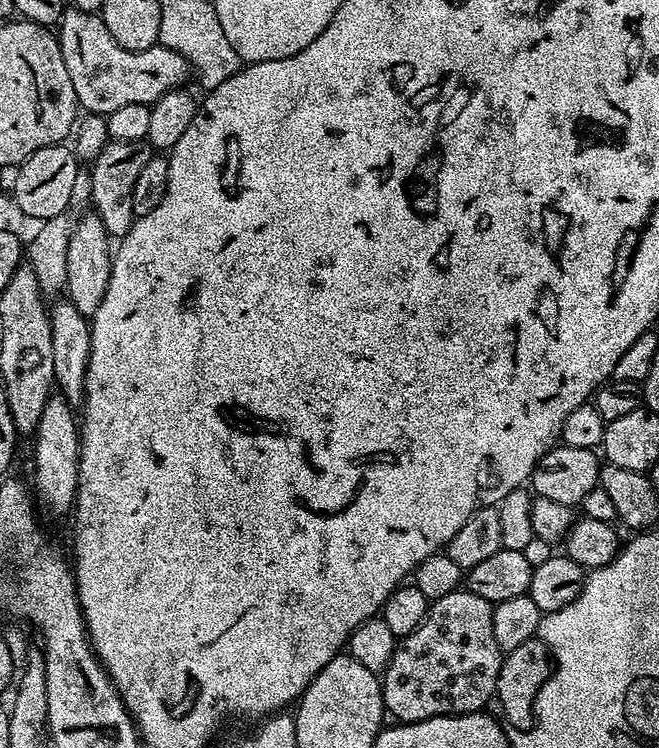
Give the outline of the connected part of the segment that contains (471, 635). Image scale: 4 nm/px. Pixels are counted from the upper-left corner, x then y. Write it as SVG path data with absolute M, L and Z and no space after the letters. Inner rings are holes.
M457 590L438 598L428 605L424 621L409 636L397 643L388 667L382 673L384 707L389 717L405 724L422 722L439 716L461 716L467 712L487 709L488 699L496 695L496 683L502 661L498 642L494 642L494 618L491 600L478 598L478 594Z

